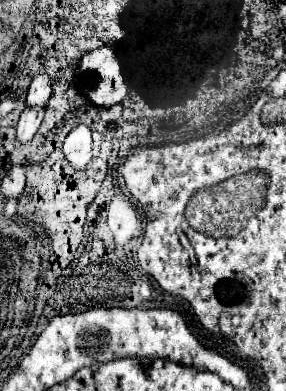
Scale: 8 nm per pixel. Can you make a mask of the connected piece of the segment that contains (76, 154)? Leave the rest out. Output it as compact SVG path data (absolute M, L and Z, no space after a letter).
M76 125L64 141L66 159L74 169L82 169L92 159L92 135L86 125Z

